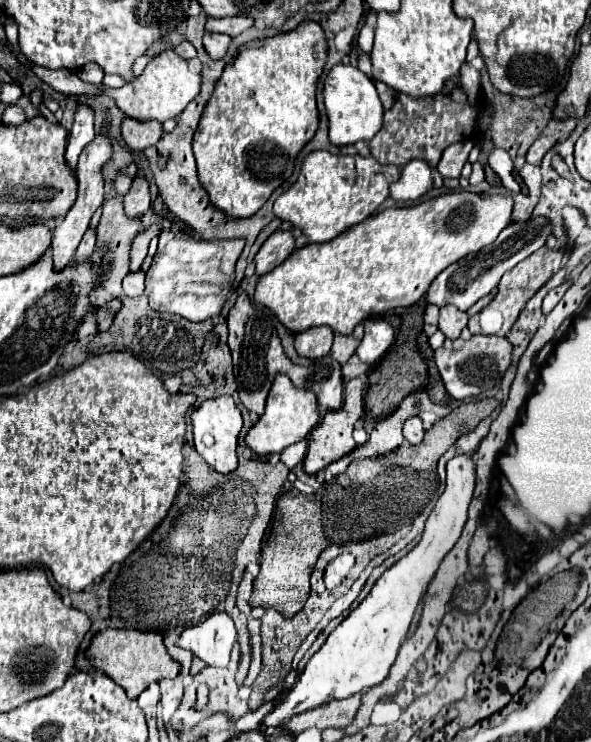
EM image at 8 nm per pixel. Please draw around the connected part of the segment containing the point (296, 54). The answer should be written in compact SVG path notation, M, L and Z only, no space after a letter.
M302 22L292 32L248 42L238 50L238 56L226 64L194 132L198 180L210 194L210 202L224 212L226 218L242 220L256 214L270 194L292 176L298 152L312 140L318 128L316 82L324 64L326 36L318 22Z

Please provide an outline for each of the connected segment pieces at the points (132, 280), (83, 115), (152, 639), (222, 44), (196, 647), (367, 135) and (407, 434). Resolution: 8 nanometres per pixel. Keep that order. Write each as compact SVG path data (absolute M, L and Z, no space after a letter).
M136 272L136 274L128 274L122 282L122 288L124 288L124 294L130 296L130 298L138 298L144 294L144 274L142 272Z
M78 106L76 118L74 118L74 126L68 138L68 146L66 146L66 164L70 166L72 172L76 172L76 164L78 164L78 156L84 150L84 146L96 136L94 130L94 114L90 108L86 106Z
M100 630L88 650L86 658L92 666L106 672L116 684L120 684L128 698L138 698L140 692L144 692L152 682L158 682L162 678L176 678L180 672L180 664L174 662L162 642L162 634L158 632L140 632L140 630Z
M206 32L204 34L204 48L210 54L210 58L218 60L224 58L228 46L230 46L230 36L228 34L216 34L216 32Z
M216 612L202 624L186 628L178 638L176 646L190 650L196 658L208 666L228 666L230 650L236 640L236 628L226 612Z
M336 64L324 82L324 104L330 122L330 142L336 146L354 144L358 140L374 138L376 130L382 126L382 104L374 82L360 72L356 66Z
M418 416L414 418L408 418L404 422L404 438L410 442L410 444L420 444L422 438L424 438L424 428L422 428L422 420Z

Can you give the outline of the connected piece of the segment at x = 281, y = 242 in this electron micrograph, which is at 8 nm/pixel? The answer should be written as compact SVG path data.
M274 232L258 250L254 262L256 262L256 274L268 274L278 264L282 264L290 254L294 252L294 236L290 232Z

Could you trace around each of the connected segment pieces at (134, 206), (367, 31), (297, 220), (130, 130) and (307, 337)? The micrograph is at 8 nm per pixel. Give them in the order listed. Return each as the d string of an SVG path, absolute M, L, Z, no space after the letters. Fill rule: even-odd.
M134 176L130 190L124 196L124 210L128 216L136 218L142 216L150 208L150 192L148 192L148 182L142 176Z
M364 26L364 28L360 30L358 44L360 44L360 48L362 48L364 52L370 52L370 48L372 48L372 42L374 42L374 28L370 28L370 26Z
M310 152L302 162L302 172L298 180L290 186L288 192L284 192L274 202L274 216L280 220L290 222L294 228L300 228L310 242L328 242L336 238L338 234L346 232L354 224L360 224L364 218L368 218L376 208L386 200L388 186L400 178L400 170L396 166L384 166L374 162L372 156L334 156L330 152Z
M126 116L122 122L122 138L136 152L156 144L160 140L160 136L162 136L160 122L154 122L154 120L142 122L142 120L136 120L130 116Z
M316 326L296 334L296 352L306 358L326 356L332 348L334 332L328 326Z

